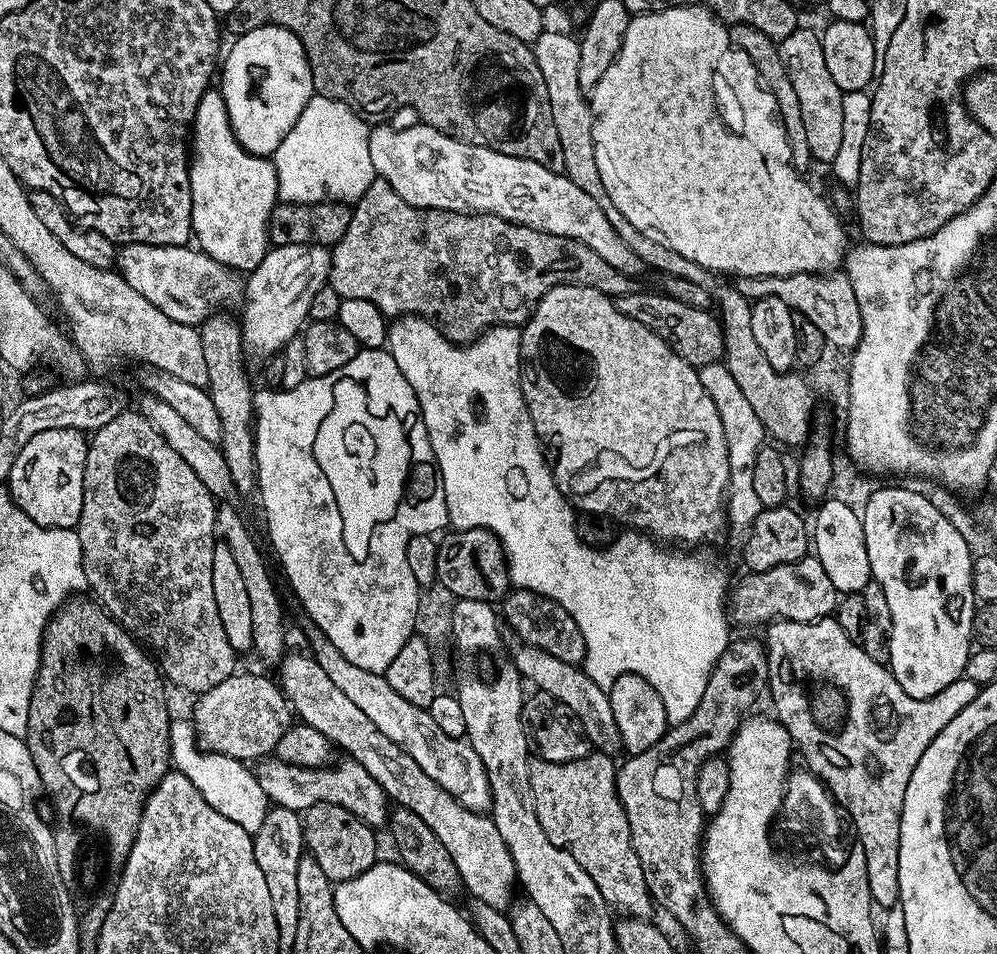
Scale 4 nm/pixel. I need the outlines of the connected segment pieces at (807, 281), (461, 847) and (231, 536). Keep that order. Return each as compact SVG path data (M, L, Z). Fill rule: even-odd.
M843 271L831 274L818 272L799 272L789 276L746 276L735 281L734 286L749 302L755 302L773 296L782 298L793 313L804 316L818 330L822 330L825 345L836 348L855 350L862 338L862 310L858 308L858 298L854 296L854 286L850 286L850 278Z
M296 652L285 655L279 661L280 676L278 683L284 690L285 696L288 697L289 705L298 717L299 723L314 726L318 734L322 734L337 749L340 748L345 757L358 761L382 786L385 797L389 801L395 802L401 808L414 810L434 834L450 850L450 858L454 858L454 866L458 866L461 885L466 889L468 887L468 896L473 900L486 902L487 906L507 909L510 904L508 895L512 892L512 887L517 887L516 867L514 858L510 858L510 850L506 842L502 842L502 834L498 834L498 826L492 821L491 815L482 812L472 812L466 806L462 806L438 782L422 771L422 766L406 754L334 682L330 682L330 677L326 675L326 670L318 666L318 662L313 660L311 655ZM396 800L396 801L395 801Z
M220 506L216 509L216 530L219 539L230 546L230 552L234 554L234 562L238 565L238 571L246 581L246 595L250 598L250 610L252 611L252 648L264 660L279 661L285 655L284 649L284 606L280 602L280 594L272 582L272 574L268 570L268 564L256 545L250 529L244 525L244 520L232 509L232 506Z

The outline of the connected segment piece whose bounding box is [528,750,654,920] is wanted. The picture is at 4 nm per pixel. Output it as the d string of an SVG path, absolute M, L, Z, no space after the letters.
M595 750L565 764L529 759L532 801L538 822L542 822L542 830L546 830L546 838L569 852L574 862L594 878L594 886L598 886L609 909L620 911L628 918L648 920L654 901L646 886L646 874L642 874L642 862L638 862L638 854L634 854L626 810L622 810L616 793L617 767L613 757Z

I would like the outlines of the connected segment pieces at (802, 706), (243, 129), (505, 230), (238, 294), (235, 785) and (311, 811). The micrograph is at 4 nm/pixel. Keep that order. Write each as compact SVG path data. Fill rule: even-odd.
M835 618L810 622L773 620L767 625L766 632L768 688L776 707L775 719L786 726L808 771L824 783L856 827L856 839L862 842L864 879L870 886L873 905L881 910L897 907L900 903L900 819L910 774L914 774L914 766L918 766L918 758L922 758L926 746L930 746L930 742L950 726L951 720L958 718L958 714L978 698L981 685L961 678L930 698L914 698L898 686L885 665L874 662L857 641L848 637Z
M263 24L231 42L232 49L222 60L224 77L218 80L218 87L224 95L232 133L250 154L271 157L314 95L306 50L294 33L273 24Z
M379 178L372 180L368 189L362 194L362 198L355 201L354 207L352 208L350 226L346 226L346 234L342 234L342 238L331 249L331 253L332 270L328 274L328 284L338 293L341 300L366 298L366 302L374 302L374 306L378 306L378 310L382 310L382 314L386 318L421 316L423 320L428 320L430 323L435 324L436 329L452 344L459 344L461 346L471 344L483 332L501 324L511 324L513 326L523 325L528 317L531 316L533 310L538 306L540 299L554 286L558 286L559 284L585 284L613 298L625 296L626 294L634 294L635 292L641 291L642 288L642 284L636 281L637 277L635 275L614 270L614 266L610 266L610 262L605 262L599 254L594 250L590 250L590 246L586 246L582 242L571 240L570 238L562 238L554 234L539 232L530 226L515 224L501 216L447 212L446 210L438 210L437 208L415 208L414 206L410 206L410 202L406 202L396 193L394 186L390 186L390 182Z
M125 244L118 252L118 271L146 302L158 306L158 310L162 310L166 318L174 318L174 322L195 325L196 308L201 317L207 318L223 309L220 308L223 304L239 305L242 300L241 277L192 246ZM195 296L200 299L197 304L192 301Z
M188 718L171 721L168 729L168 746L171 767L186 778L190 778L198 794L202 794L202 798L206 798L206 802L210 802L210 806L214 806L218 814L230 818L230 822L238 822L238 826L242 826L242 830L247 832L255 834L260 829L268 813L270 801L262 786L258 786L255 773L245 761L235 760L217 752L204 751L197 741L196 729Z
M315 804L302 813L304 826L304 846L307 855L322 866L326 878L333 882L353 880L358 874L377 863L376 836L377 833L364 824L350 810L333 804Z

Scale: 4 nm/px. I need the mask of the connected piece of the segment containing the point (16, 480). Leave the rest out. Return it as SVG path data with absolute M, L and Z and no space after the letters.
M73 428L42 430L42 434L34 434L34 438L22 446L18 458L14 458L14 466L6 481L6 491L38 526L75 529L82 514L87 453L85 433Z

